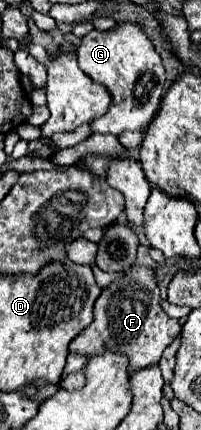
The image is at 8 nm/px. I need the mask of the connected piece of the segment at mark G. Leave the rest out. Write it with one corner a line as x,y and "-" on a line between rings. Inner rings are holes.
124,23
110,31
90,31
78,47
78,65
94,83
106,87
112,97
108,113
90,121
94,133
122,135
124,131
142,131
154,119
166,77
160,55
140,27

